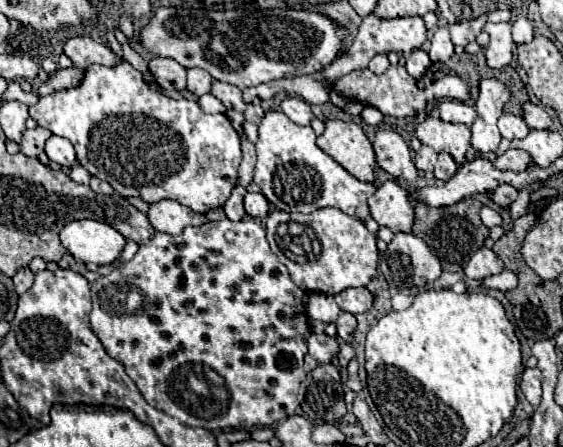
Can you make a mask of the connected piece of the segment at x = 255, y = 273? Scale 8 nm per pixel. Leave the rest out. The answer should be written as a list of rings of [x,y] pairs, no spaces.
[[[247,217],[239,223],[223,219],[215,223],[205,223],[201,227],[185,227],[181,235],[155,233],[155,237],[149,243],[137,249],[131,261],[127,261],[123,267],[117,267],[113,273],[99,277],[91,285],[91,299],[91,329],[103,343],[105,351],[125,365],[127,375],[135,381],[137,389],[143,393],[149,405],[165,411],[171,417],[181,419],[181,423],[189,427],[203,427],[209,431],[227,427],[251,431],[255,427],[273,425],[297,411],[297,391],[299,385],[305,381],[303,357],[307,353],[307,339],[311,335],[309,317],[305,311],[305,293],[289,279],[289,271],[285,271],[285,265],[277,263],[277,257],[271,253],[269,243],[265,239],[265,227],[255,219]]]

